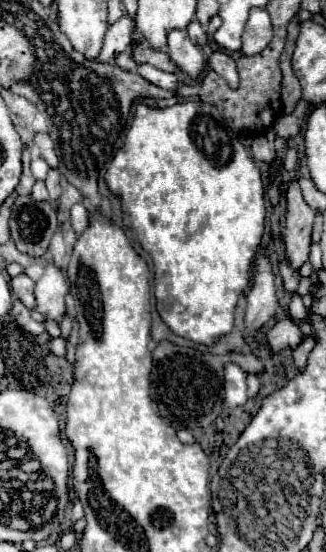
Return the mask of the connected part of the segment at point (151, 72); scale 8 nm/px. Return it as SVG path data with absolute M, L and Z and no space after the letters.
M141 64L141 66L137 66L137 72L139 72L145 80L149 80L151 84L161 86L161 88L165 88L165 90L175 90L175 88L179 86L175 74L169 74L169 72L157 70L157 68L149 66L149 64Z

